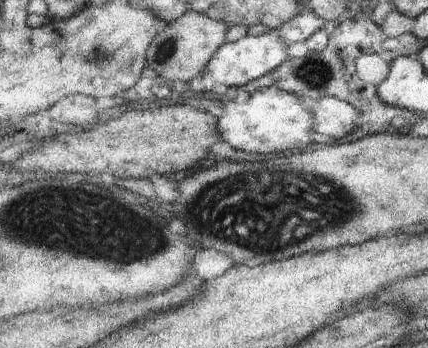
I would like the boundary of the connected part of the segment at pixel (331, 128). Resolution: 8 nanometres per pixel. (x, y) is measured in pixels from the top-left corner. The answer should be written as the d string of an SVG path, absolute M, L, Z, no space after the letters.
M327 96L319 99L317 103L313 99L302 99L302 102L314 113L316 119L316 132L321 135L329 135L329 137L335 137L335 139L345 139L347 135L351 135L355 131L355 127L359 127L362 123L360 111L351 105L348 101Z

